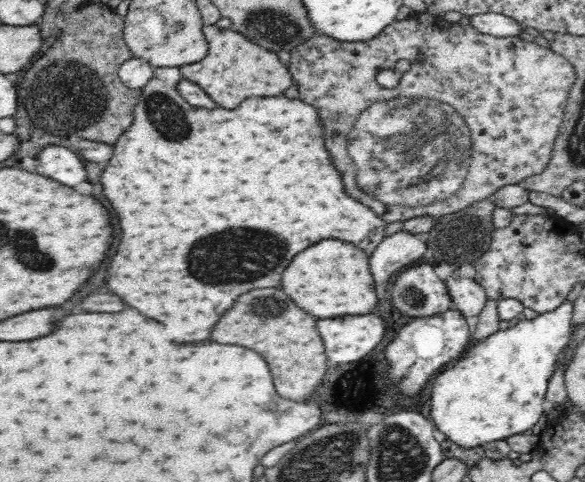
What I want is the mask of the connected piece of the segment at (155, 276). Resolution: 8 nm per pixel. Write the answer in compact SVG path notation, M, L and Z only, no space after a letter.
M155 67L152 78L146 86L141 88L142 95L137 97L134 124L130 125L130 130L126 130L126 134L122 134L122 140L118 140L118 144L114 144L114 156L102 174L102 188L104 188L104 196L108 198L108 202L112 204L114 212L118 216L120 230L124 232L124 236L120 238L120 244L116 246L116 254L112 256L112 262L108 264L108 276L106 276L108 288L114 294L118 294L128 306L136 308L138 312L142 312L144 316L150 316L150 318L156 318L156 320L198 318L188 328L194 330L194 328L204 326L204 334L202 334L202 338L194 338L190 332L186 336L186 344L188 344L188 342L208 340L210 326L214 326L218 322L218 318L228 308L234 306L234 302L238 300L240 294L250 292L254 288L278 288L282 270L304 248L308 248L314 242L324 240L324 238L338 238L338 240L356 244L366 254L372 254L376 250L376 246L386 238L386 232L384 232L386 222L382 222L382 219L374 214L374 210L370 210L368 206L364 206L362 202L358 202L346 194L342 176L334 168L332 158L328 158L328 150L324 146L324 128L322 128L319 110L315 106L306 104L300 98L290 100L284 96L272 96L272 98L262 96L262 98L248 98L236 110L196 108L196 106L190 106L188 102L184 102L184 98L174 87L176 82L182 79L179 67Z

